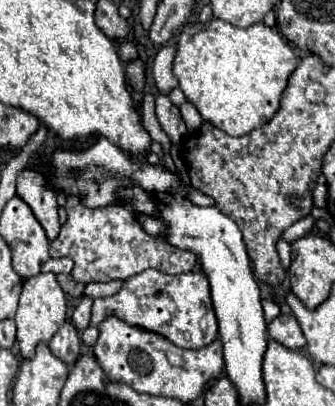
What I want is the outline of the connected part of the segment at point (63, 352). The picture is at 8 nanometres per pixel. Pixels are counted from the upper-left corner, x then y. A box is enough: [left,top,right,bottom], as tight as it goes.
[49,322,81,366]

